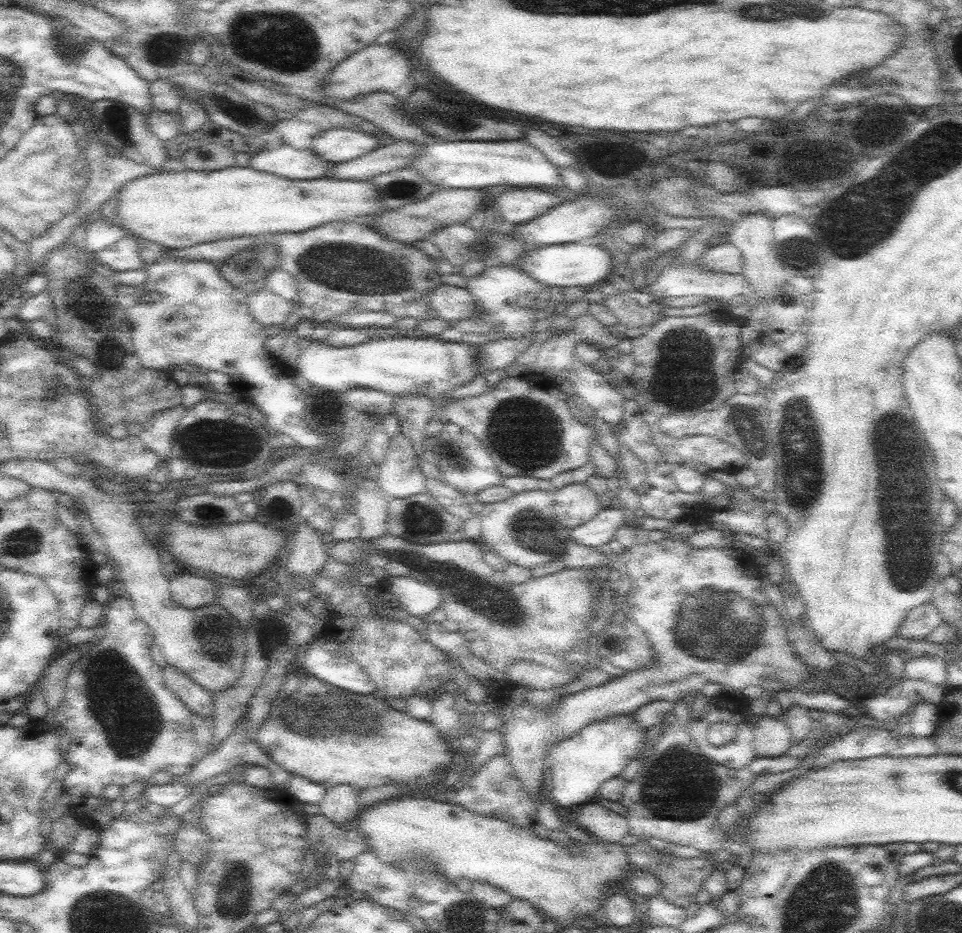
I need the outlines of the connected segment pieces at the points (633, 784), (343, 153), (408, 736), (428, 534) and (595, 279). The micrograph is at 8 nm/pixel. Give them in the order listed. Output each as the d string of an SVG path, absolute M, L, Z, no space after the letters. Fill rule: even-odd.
M679 700L672 712L676 719L663 729L660 736L652 744L649 753L642 756L642 766L634 780L628 781L628 788L624 789L620 804L628 810L628 824L630 833L638 836L639 840L647 840L652 837L681 844L693 846L702 850L702 857L714 863L714 873L705 880L703 889L708 891L712 901L720 901L730 891L724 870L720 868L720 860L714 858L714 854L725 846L726 833L718 824L720 811L734 801L738 802L741 792L756 780L758 774L780 774L794 770L802 764L802 760L810 754L812 746L828 732L833 731L834 737L848 734L849 732L865 729L856 718L850 718L843 713L816 712L812 710L812 716L818 718L816 725L806 735L806 739L800 741L782 756L756 757L748 766L741 769L731 769L724 764L718 764L702 754L698 744L692 740L688 730L688 717L693 714L692 708Z
M336 128L326 130L314 137L312 150L318 156L322 156L326 162L348 162L376 150L380 146L376 136L348 130L348 128Z
M298 664L286 675L280 693L272 701L270 715L260 726L255 739L266 750L269 758L284 770L322 784L326 790L344 784L350 784L356 790L366 790L387 784L430 788L432 784L441 783L452 767L452 757L456 751L454 744L442 738L430 720L418 720L406 710L394 710L380 698L382 697L375 693L368 696L352 694L350 716L350 692L321 681Z
M428 491L408 498L394 498L389 501L387 519L388 533L418 545L467 540L464 532L465 522L459 516L440 506L440 503Z
M582 242L574 244L558 244L558 246L546 246L530 250L524 258L518 260L517 268L530 274L534 280L546 284L546 286L583 286L589 290L597 284L606 281L608 273L612 271L612 256L606 248L600 245L584 245Z

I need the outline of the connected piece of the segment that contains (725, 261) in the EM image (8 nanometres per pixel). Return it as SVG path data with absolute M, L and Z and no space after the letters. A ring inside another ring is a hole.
M720 243L712 246L698 262L702 271L740 274L744 270L744 257L734 243Z

